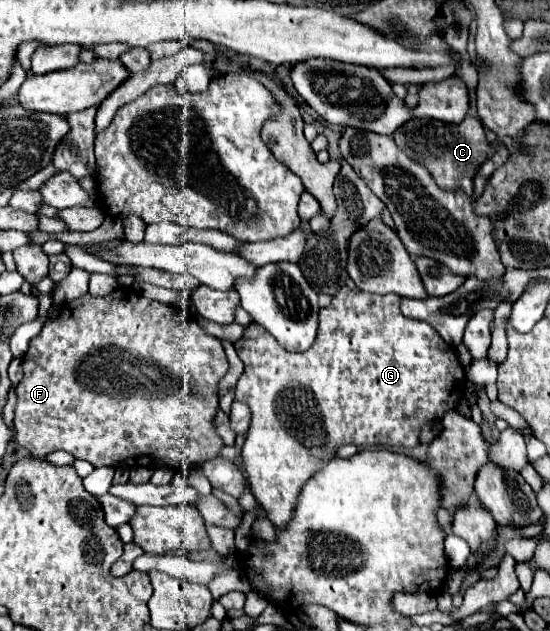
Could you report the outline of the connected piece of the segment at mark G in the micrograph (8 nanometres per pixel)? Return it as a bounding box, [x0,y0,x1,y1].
[234,285,464,527]

